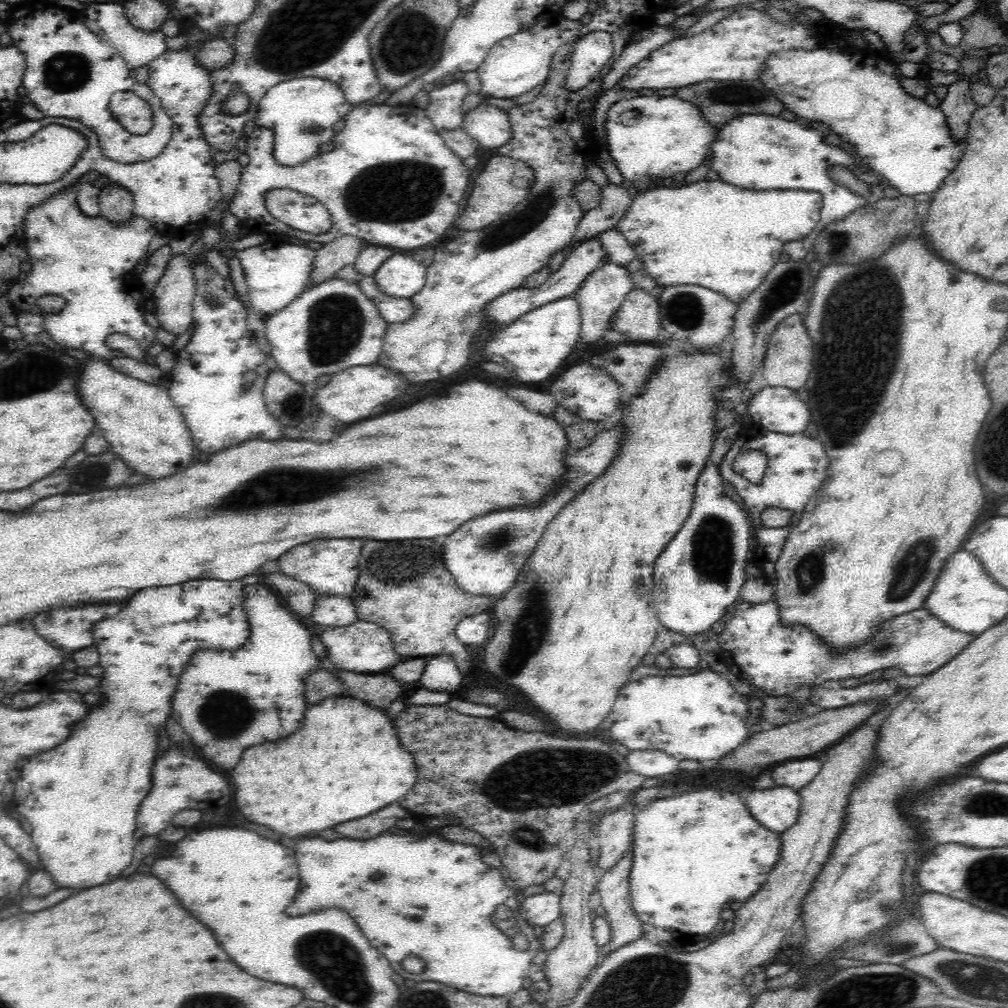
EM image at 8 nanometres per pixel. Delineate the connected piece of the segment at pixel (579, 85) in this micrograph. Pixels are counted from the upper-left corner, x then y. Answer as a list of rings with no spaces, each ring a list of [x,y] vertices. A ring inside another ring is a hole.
[[[596,31],[578,39],[563,82],[564,88],[578,92],[590,82],[599,80],[611,64],[613,52],[614,43],[608,32]]]

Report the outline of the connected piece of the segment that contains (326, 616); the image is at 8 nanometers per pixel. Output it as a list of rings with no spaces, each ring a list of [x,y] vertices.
[[[318,595],[314,600],[314,611],[310,614],[316,624],[330,626],[330,628],[342,628],[356,622],[356,610],[351,598],[346,596]]]

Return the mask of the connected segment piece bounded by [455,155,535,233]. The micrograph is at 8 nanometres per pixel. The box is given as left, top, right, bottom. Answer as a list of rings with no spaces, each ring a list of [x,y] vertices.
[[[502,155],[490,158],[486,168],[482,170],[482,174],[476,172],[476,176],[473,176],[463,209],[458,215],[460,220],[456,220],[455,224],[462,228],[462,233],[480,230],[488,224],[492,224],[506,213],[510,214],[511,210],[528,196],[534,181],[533,170],[525,162]]]

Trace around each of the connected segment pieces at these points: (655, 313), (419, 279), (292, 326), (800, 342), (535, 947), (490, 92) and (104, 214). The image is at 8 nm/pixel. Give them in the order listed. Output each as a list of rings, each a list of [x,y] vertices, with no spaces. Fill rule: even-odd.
[[[634,288],[610,322],[610,330],[628,335],[636,343],[655,340],[662,328],[658,299],[648,291]]]
[[[396,254],[384,260],[373,277],[384,294],[410,299],[424,288],[426,272],[426,267],[418,264],[414,258]]]
[[[336,278],[306,289],[282,310],[264,320],[264,325],[270,355],[284,373],[303,386],[316,382],[322,374],[332,375],[340,372],[342,368],[378,363],[388,326],[374,301],[362,294],[356,281]]]
[[[790,313],[775,329],[763,361],[763,376],[766,387],[785,387],[798,390],[806,384],[812,370],[812,340],[807,332],[802,313]]]
[[[445,815],[426,818],[422,824],[416,826],[418,830],[414,830],[414,834],[404,836],[382,834],[372,840],[340,838],[334,842],[326,842],[322,838],[312,838],[298,842],[294,852],[300,870],[300,884],[298,894],[286,910],[288,916],[304,916],[326,908],[345,910],[359,926],[362,934],[368,938],[368,943],[389,960],[396,974],[414,982],[432,980],[440,984],[450,984],[470,994],[510,997],[524,986],[524,978],[530,975],[532,960],[542,951],[540,938],[534,935],[533,927],[527,922],[522,922],[524,936],[528,939],[530,947],[521,951],[492,924],[492,914],[500,904],[506,904],[514,914],[519,915],[520,912],[516,912],[520,910],[518,901],[514,890],[508,890],[504,886],[504,878],[500,876],[500,872],[488,868],[480,860],[476,848],[439,838],[436,830],[441,829],[436,828],[460,823],[458,819]],[[410,954],[418,956],[426,964],[426,970],[420,976],[404,972],[400,968],[400,962]]]
[[[560,19],[541,30],[522,31],[508,36],[508,38],[494,43],[484,62],[476,68],[480,81],[481,92],[492,98],[516,98],[538,84],[545,84],[550,74],[554,54],[563,45],[578,37],[578,30],[582,27],[580,21]]]
[[[110,182],[99,190],[99,205],[99,216],[116,224],[128,222],[134,215],[132,195],[115,182]]]

